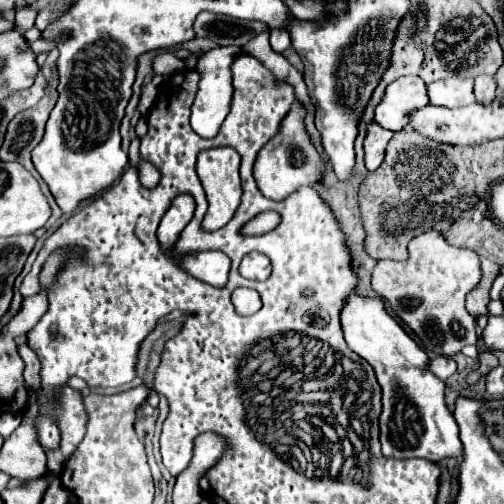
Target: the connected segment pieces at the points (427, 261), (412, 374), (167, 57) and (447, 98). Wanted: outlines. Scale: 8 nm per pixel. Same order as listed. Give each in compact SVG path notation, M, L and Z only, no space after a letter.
M427 230L409 242L409 258L405 262L377 262L371 288L389 304L391 312L417 334L425 350L453 356L461 352L463 346L477 342L475 318L465 310L465 296L479 282L481 262L477 252L451 246L441 232Z
M353 294L341 312L341 324L347 346L373 366L383 388L383 412L379 416L383 456L427 458L431 462L461 458L463 444L457 422L445 404L445 382L429 370L427 352L385 312L383 302Z
M166 52L155 57L152 67L156 74L169 77L173 74L172 70L183 70L185 68L185 63L174 54Z
M439 80L427 86L431 104L445 106L445 108L461 108L475 102L473 94L473 80Z

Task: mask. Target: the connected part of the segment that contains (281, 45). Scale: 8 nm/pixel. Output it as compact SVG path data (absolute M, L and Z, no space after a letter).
M273 30L271 32L271 48L273 52L281 54L287 48L291 48L291 40L289 40L289 32L287 30Z

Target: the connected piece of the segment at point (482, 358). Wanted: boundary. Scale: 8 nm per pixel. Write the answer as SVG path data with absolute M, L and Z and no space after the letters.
M491 350L481 352L481 354L479 354L479 370L475 370L475 372L469 374L471 382L475 382L479 376L485 376L485 374L487 374L489 370L493 370L497 364L499 364L499 360L497 360L497 356L495 356Z

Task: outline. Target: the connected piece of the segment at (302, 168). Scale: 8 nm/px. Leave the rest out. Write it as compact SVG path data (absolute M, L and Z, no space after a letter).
M295 100L291 104L291 110L285 114L281 120L281 126L277 134L259 150L255 166L253 166L253 176L259 186L259 190L271 198L271 200L285 200L289 194L297 192L301 186L319 186L321 180L325 178L325 162L319 154L319 150L313 146L311 136L305 128L305 106Z

